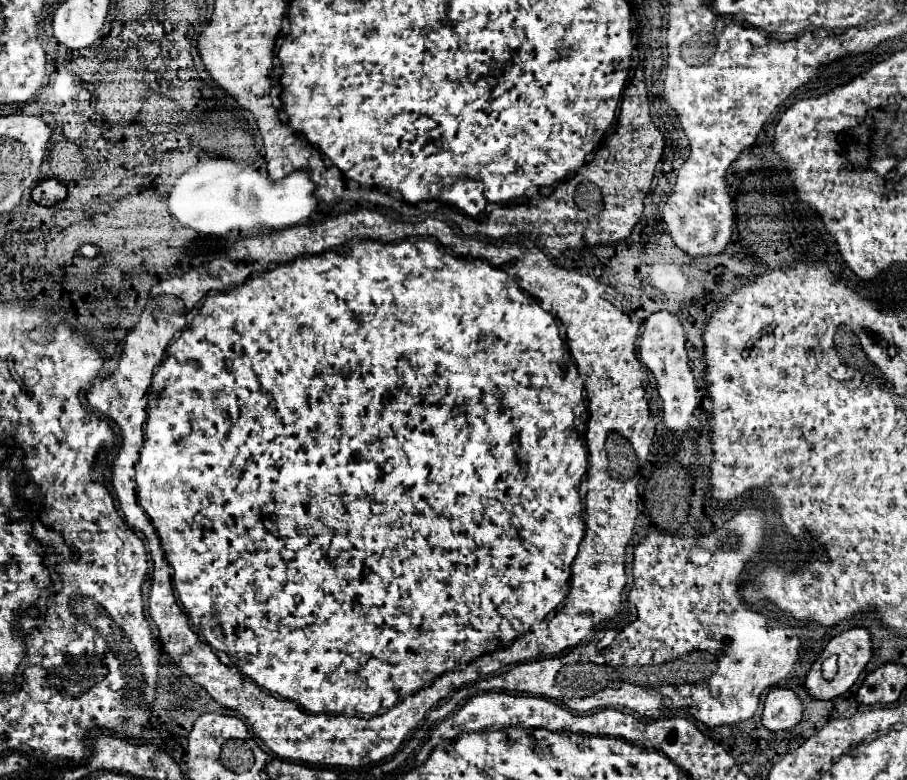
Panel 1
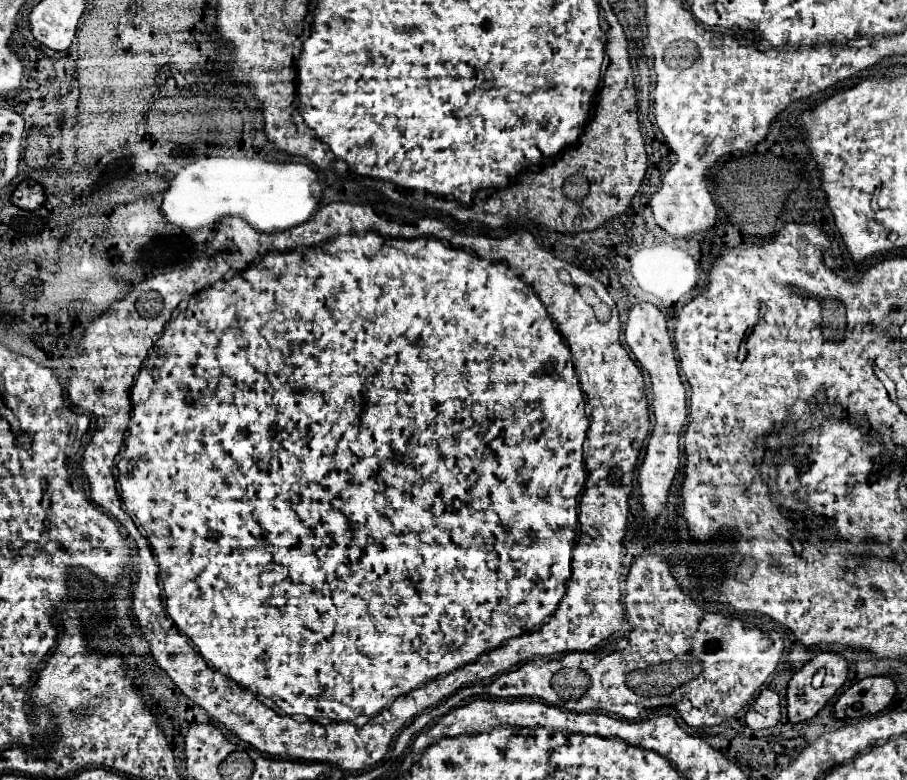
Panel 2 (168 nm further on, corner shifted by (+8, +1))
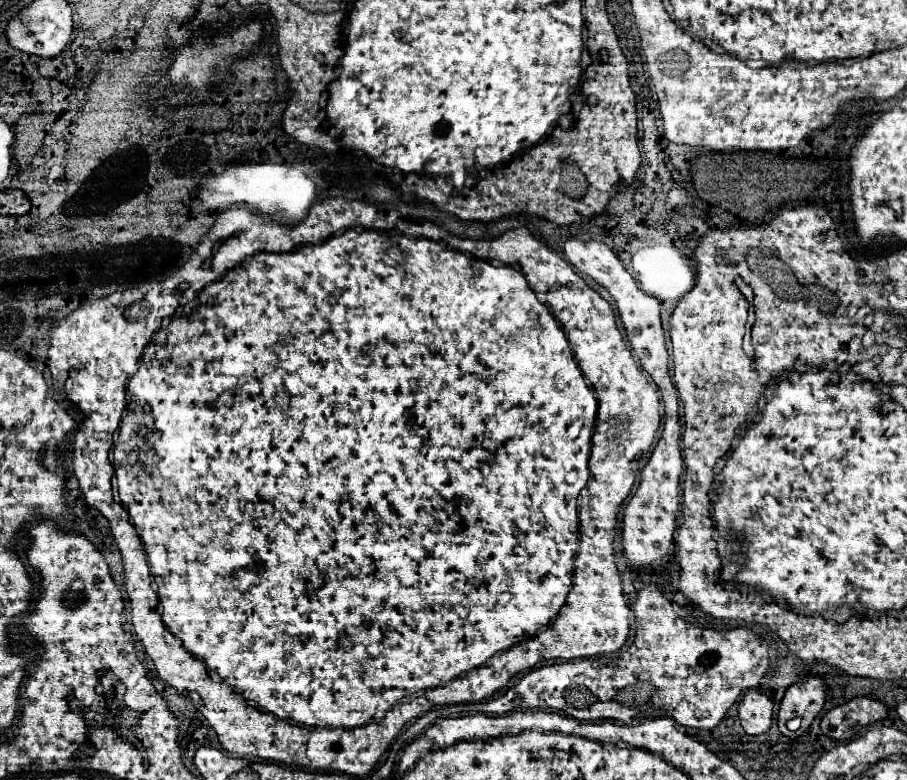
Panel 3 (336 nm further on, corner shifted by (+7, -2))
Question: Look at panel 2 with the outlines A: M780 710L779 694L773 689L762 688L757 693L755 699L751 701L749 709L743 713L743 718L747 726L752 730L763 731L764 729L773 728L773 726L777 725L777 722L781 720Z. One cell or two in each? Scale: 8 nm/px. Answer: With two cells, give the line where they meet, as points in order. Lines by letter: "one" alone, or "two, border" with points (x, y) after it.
A: one

